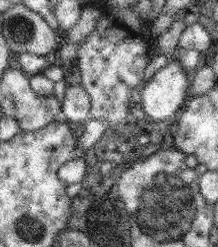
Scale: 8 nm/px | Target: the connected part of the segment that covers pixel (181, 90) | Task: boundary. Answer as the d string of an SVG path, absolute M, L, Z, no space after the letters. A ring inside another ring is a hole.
M176 60L157 70L135 96L145 116L157 123L178 115L189 87L190 74Z

